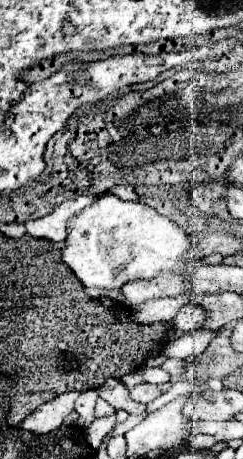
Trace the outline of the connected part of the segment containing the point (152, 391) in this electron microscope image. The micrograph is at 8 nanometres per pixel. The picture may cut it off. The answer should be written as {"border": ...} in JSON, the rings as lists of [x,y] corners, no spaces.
{"border":[[[144,383],[142,386],[135,386],[129,389],[129,394],[136,402],[148,404],[150,400],[154,400],[154,398],[160,396],[160,390],[158,390],[158,386],[154,386],[154,384]]]}

